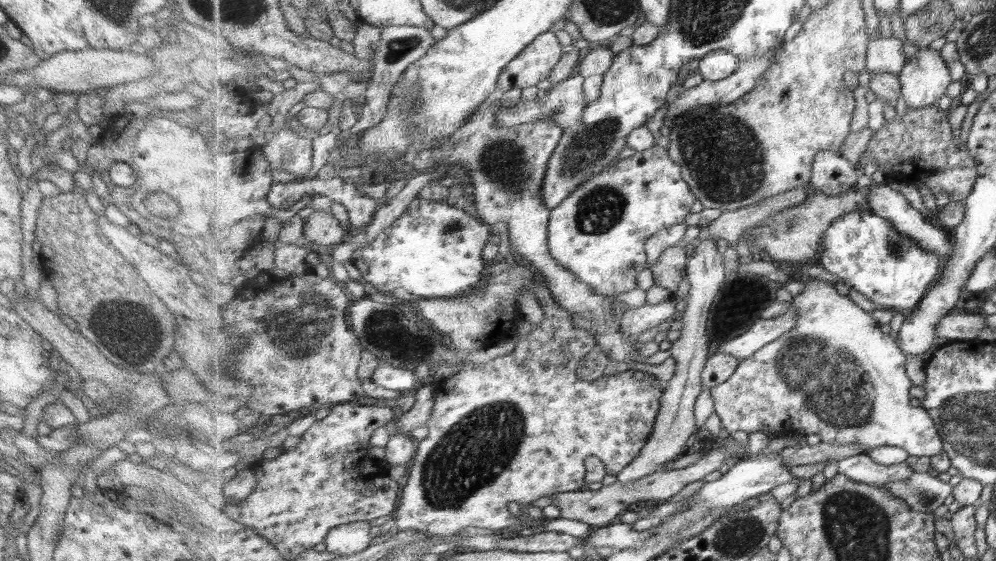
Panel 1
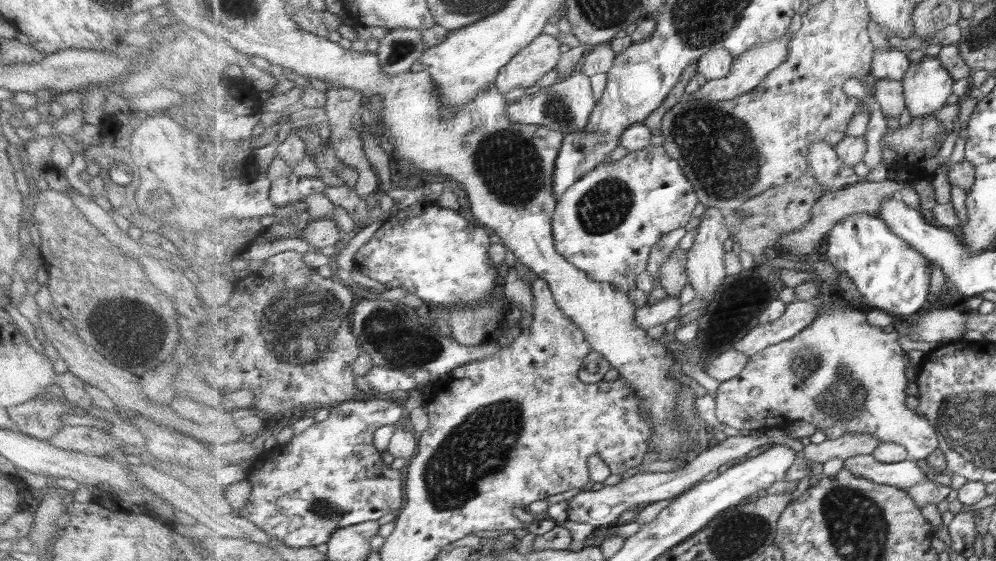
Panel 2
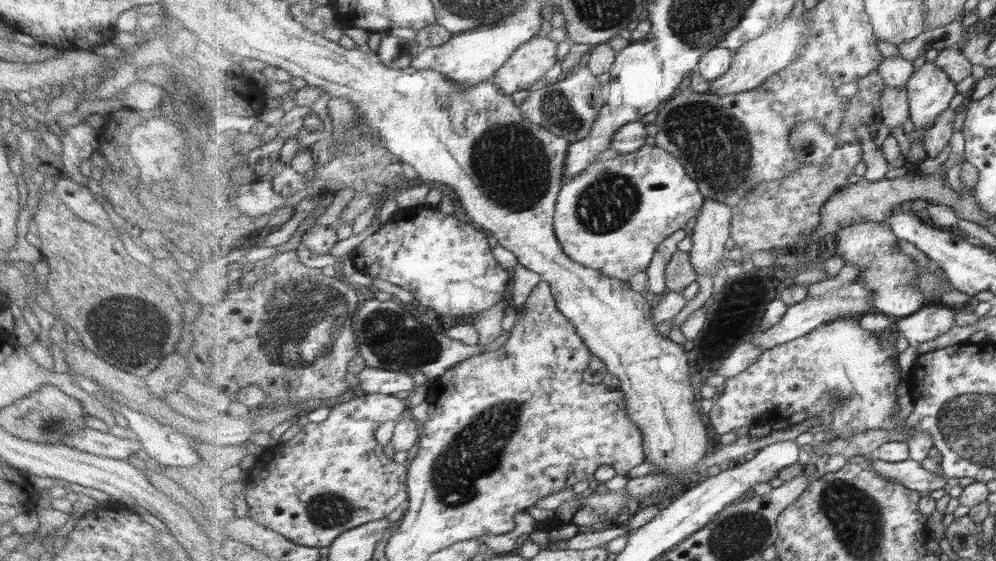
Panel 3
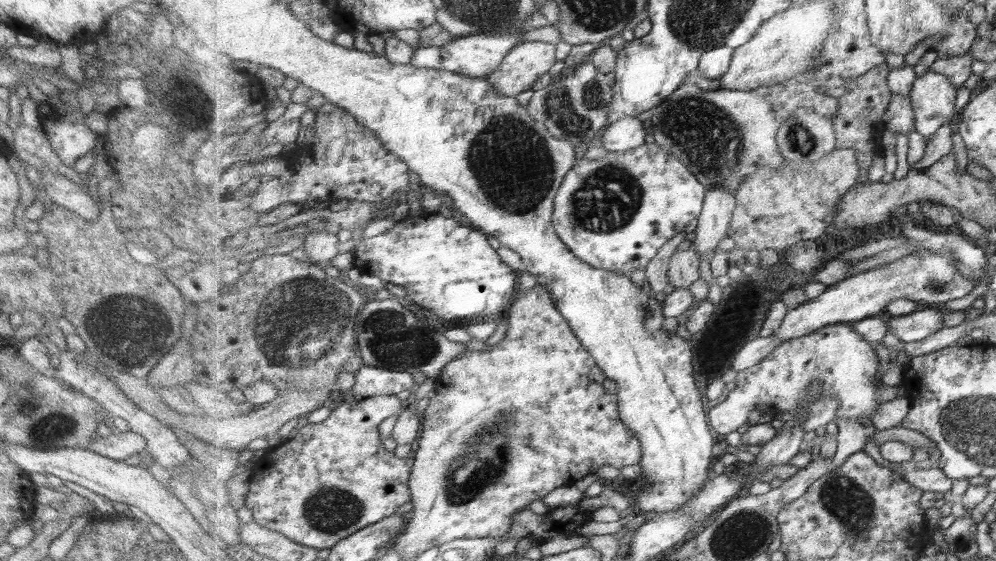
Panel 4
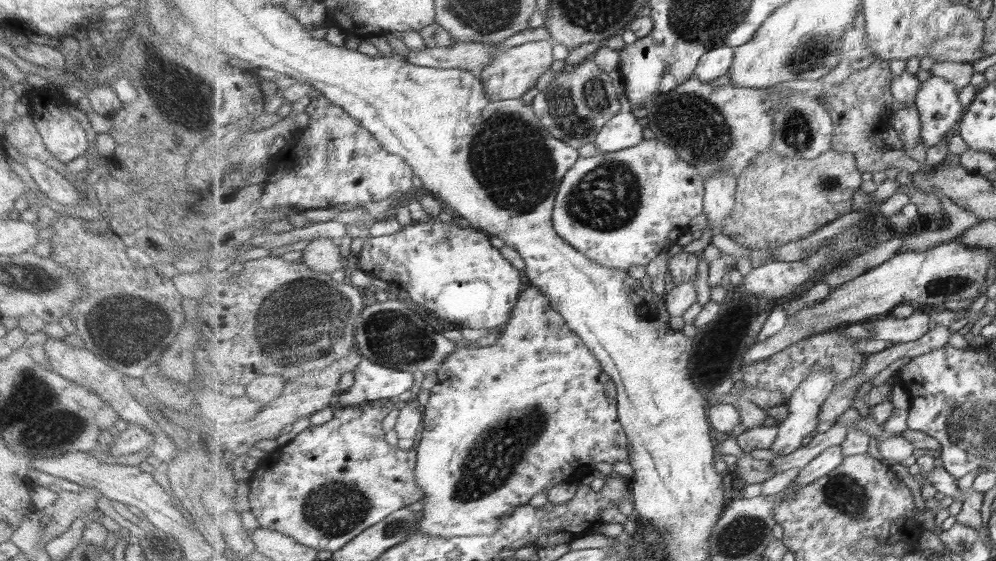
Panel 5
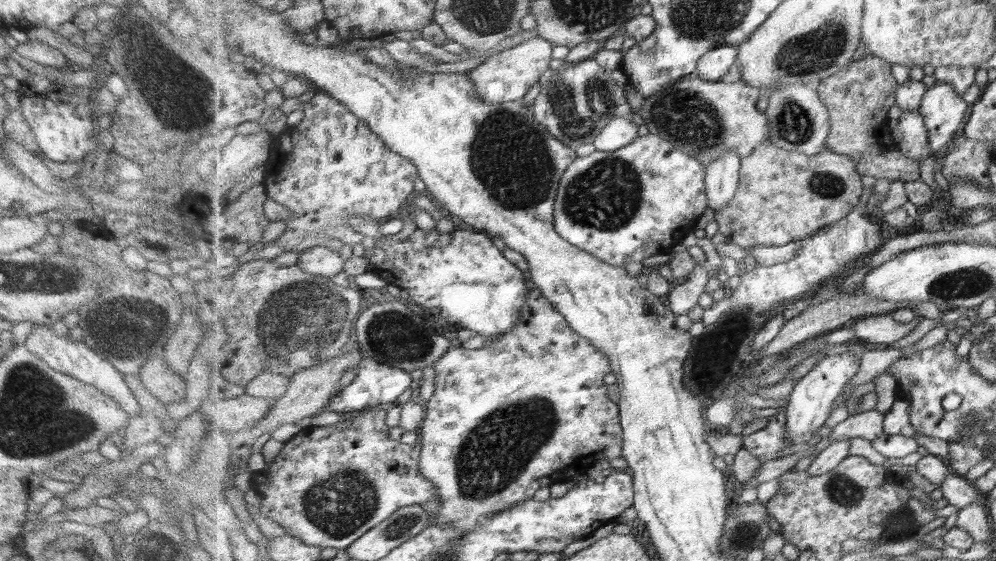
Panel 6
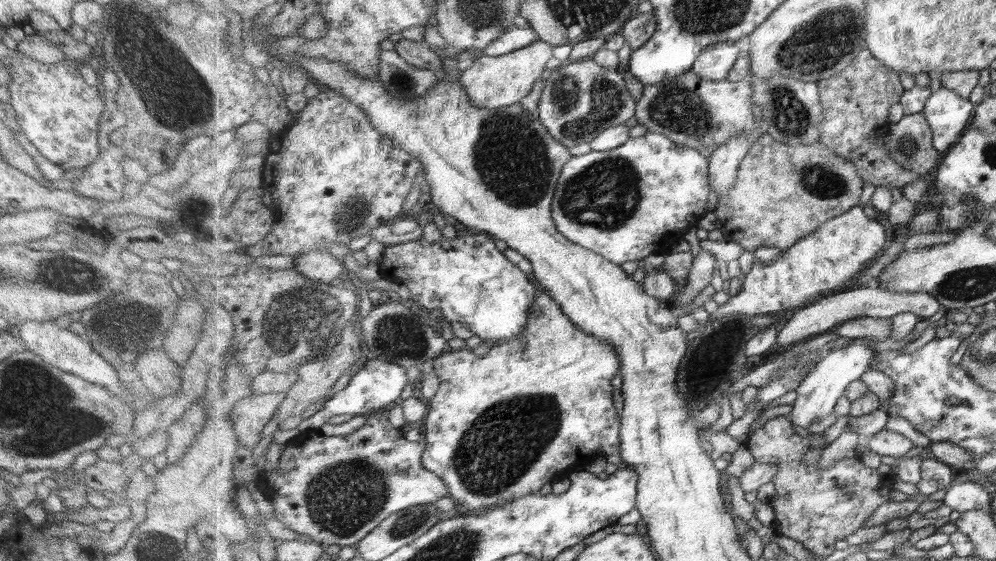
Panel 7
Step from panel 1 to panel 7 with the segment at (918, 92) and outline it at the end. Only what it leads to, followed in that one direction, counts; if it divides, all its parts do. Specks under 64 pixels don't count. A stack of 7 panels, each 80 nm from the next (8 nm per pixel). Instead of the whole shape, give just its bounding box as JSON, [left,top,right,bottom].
[922,86,976,154]

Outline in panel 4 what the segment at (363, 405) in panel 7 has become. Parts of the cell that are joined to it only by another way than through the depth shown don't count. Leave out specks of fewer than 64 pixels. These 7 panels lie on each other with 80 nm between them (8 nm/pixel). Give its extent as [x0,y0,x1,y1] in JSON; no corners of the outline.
[349,364,416,399]

